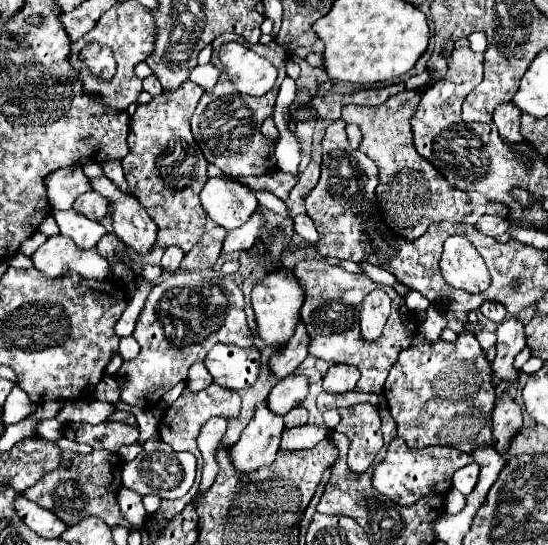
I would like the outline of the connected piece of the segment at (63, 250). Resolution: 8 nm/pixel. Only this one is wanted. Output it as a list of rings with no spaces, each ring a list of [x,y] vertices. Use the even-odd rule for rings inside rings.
[[[61,234],[49,238],[31,260],[35,262],[35,268],[47,276],[61,276],[67,270],[75,270],[83,278],[95,280],[107,280],[111,276],[109,262],[97,252],[97,248],[81,250]]]

